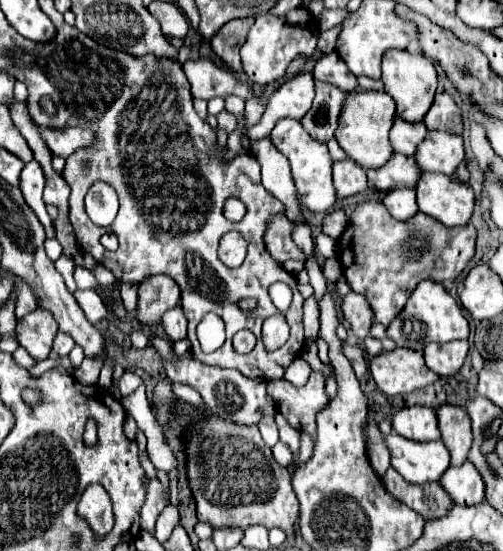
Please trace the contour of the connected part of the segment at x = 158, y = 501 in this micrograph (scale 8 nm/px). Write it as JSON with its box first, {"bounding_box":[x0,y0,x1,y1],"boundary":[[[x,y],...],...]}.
{"bounding_box":[141,476,167,532],"boundary":[[[145,476],[145,478],[147,478],[147,482],[145,482],[147,498],[145,498],[143,510],[141,510],[141,528],[147,532],[153,532],[157,516],[167,506],[167,498],[165,498],[165,488],[157,478],[149,478],[149,476]]]}

